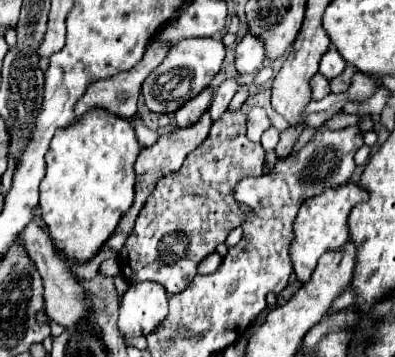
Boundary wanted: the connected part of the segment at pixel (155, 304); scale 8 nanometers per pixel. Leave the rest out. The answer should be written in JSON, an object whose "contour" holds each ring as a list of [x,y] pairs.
{"contour":[[[143,281],[129,285],[119,305],[117,329],[129,341],[139,335],[149,335],[159,329],[167,317],[167,293],[159,283]]]}

